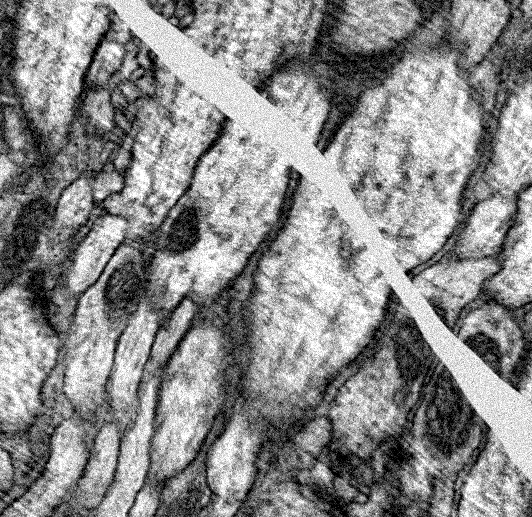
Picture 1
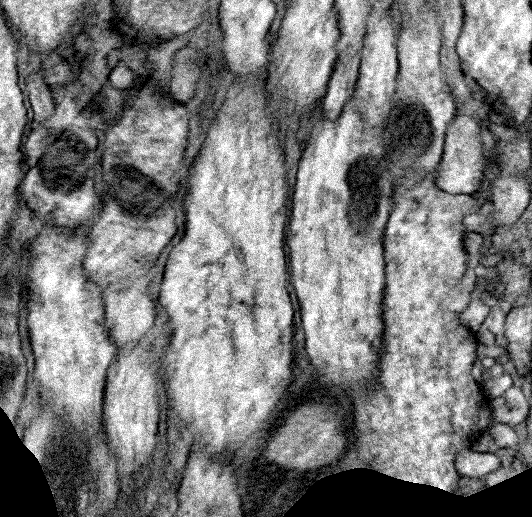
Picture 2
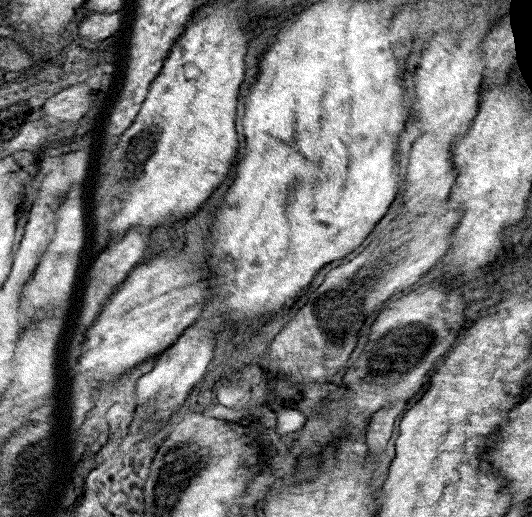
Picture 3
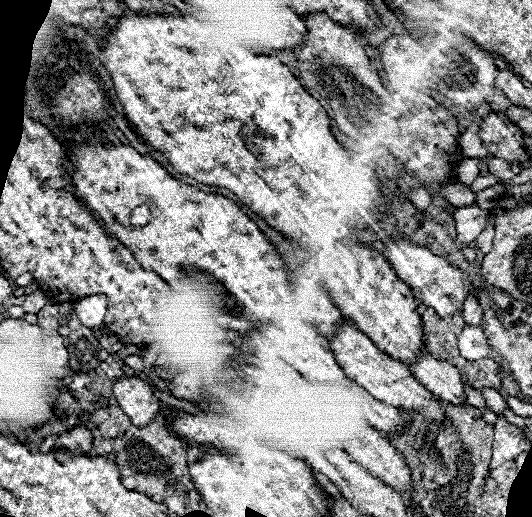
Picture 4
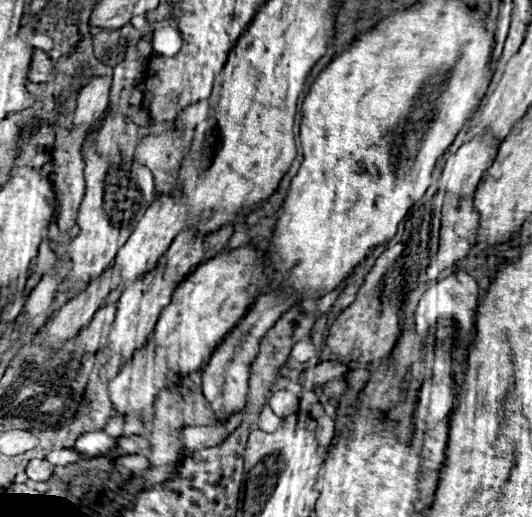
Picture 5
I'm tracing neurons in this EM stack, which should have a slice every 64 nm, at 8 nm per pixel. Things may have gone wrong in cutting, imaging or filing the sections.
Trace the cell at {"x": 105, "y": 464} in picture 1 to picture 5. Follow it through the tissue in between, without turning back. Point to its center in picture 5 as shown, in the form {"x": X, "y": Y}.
{"x": 102, "y": 325}

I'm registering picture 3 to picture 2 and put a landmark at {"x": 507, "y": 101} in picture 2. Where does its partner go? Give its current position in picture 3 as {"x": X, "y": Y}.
{"x": 3, "y": 188}

